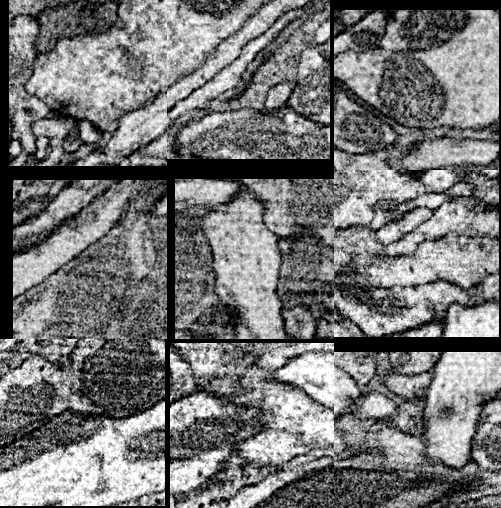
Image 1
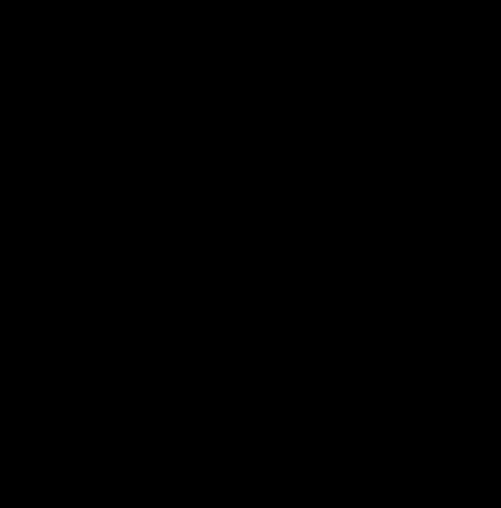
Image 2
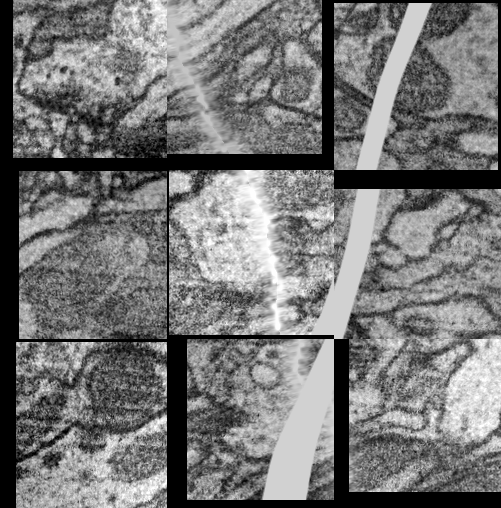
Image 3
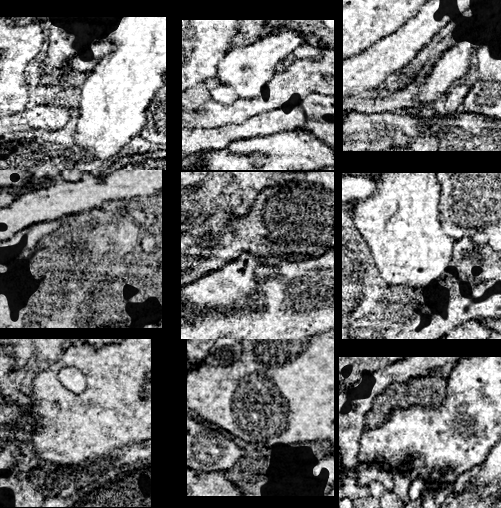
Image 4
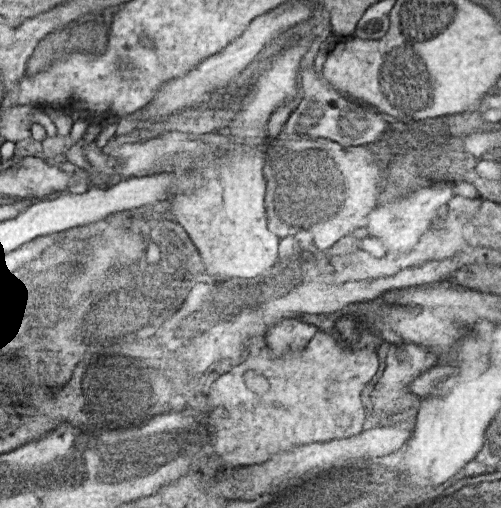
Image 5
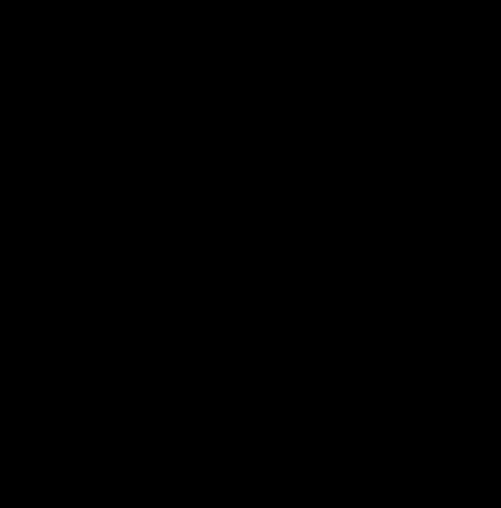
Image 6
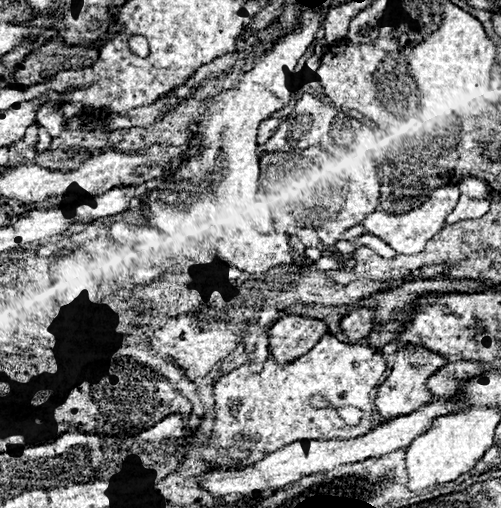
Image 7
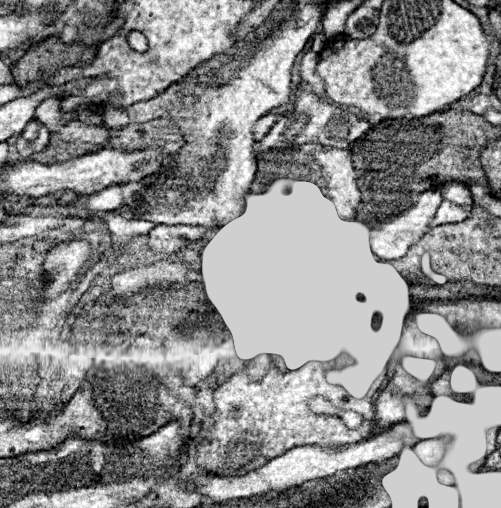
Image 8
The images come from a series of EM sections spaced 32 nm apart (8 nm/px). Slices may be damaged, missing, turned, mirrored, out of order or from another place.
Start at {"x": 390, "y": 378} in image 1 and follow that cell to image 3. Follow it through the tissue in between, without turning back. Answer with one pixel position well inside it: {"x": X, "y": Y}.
{"x": 446, "y": 363}

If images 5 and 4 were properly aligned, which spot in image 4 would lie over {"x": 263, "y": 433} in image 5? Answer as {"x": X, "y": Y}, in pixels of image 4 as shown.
{"x": 79, "y": 431}

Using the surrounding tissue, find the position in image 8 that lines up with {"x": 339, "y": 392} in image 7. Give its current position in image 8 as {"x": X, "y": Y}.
{"x": 341, "y": 396}

